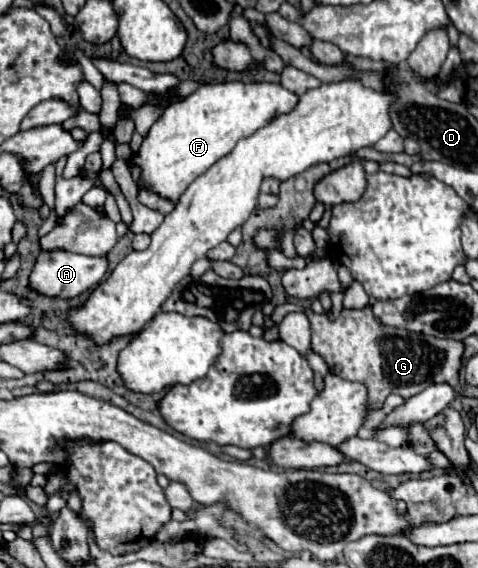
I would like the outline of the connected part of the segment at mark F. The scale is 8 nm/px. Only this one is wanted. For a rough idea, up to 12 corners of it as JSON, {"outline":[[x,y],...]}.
{"outline":[[271,82],[201,84],[131,162],[177,200],[241,138],[297,106]]}

